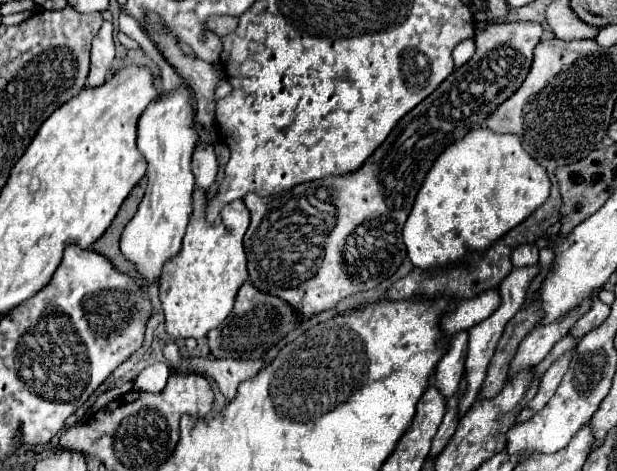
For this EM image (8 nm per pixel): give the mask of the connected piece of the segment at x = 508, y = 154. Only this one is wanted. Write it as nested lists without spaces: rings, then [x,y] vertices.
[[[474,129],[458,145],[450,145],[426,175],[402,239],[414,267],[432,269],[458,263],[472,251],[486,251],[494,241],[534,213],[550,193],[546,169],[538,165],[514,135]]]

